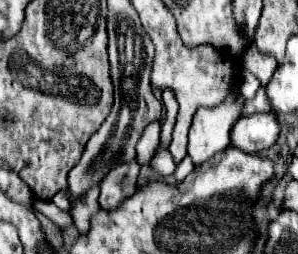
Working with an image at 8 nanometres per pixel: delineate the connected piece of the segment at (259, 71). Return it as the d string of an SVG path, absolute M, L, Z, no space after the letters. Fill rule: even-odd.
M250 46L246 56L244 56L244 66L262 82L262 86L268 84L274 68L276 68L276 62L272 56L264 56L256 50L256 46Z

